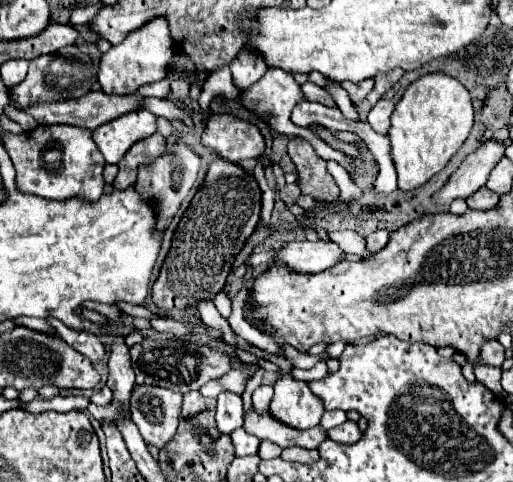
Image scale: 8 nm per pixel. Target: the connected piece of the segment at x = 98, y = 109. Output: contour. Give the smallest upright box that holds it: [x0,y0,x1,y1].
[26,91,144,129]

